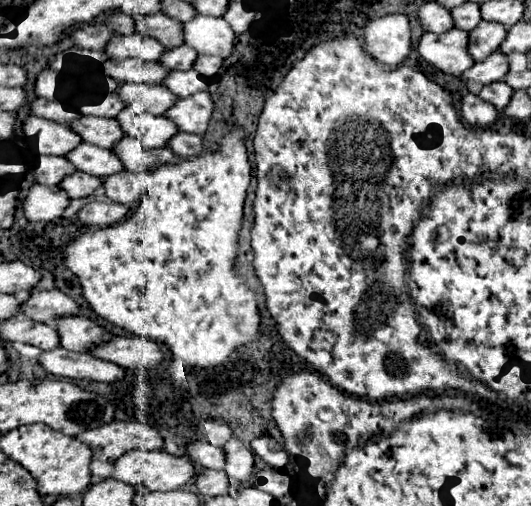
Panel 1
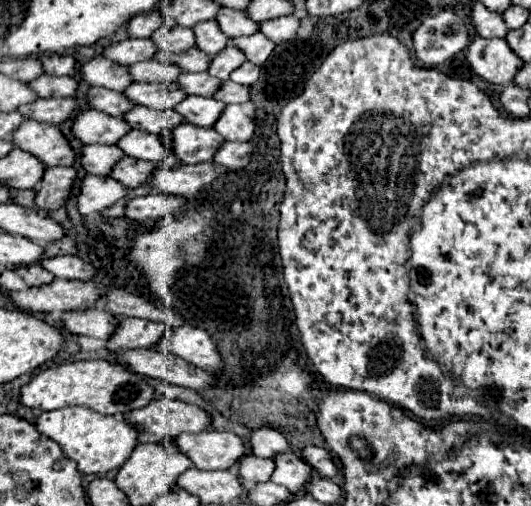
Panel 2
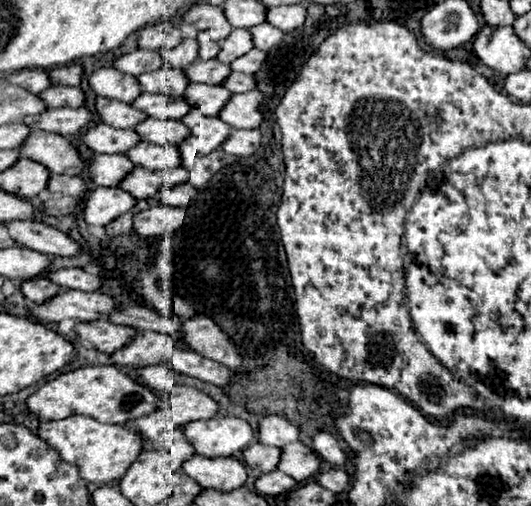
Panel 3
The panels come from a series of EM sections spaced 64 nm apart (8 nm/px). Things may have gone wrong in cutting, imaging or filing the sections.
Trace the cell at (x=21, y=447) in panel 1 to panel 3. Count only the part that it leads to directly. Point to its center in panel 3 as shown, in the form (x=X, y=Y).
(x=102, y=453)

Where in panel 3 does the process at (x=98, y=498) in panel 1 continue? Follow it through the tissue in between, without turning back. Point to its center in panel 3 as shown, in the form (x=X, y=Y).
(x=154, y=476)

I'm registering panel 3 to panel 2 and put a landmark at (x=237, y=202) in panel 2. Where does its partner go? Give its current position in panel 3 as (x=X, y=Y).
(x=238, y=190)

